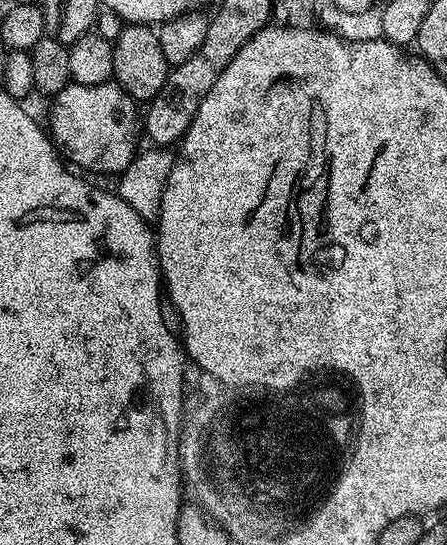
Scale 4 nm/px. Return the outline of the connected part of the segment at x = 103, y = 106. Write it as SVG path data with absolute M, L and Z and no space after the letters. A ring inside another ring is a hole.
M72 81L67 87L60 89L58 95L53 96L51 103L54 104L50 107L48 134L54 146L57 147L58 154L67 164L75 168L83 167L83 169L78 168L83 172L95 171L98 175L113 175L113 177L120 176L128 169L139 150L137 135L140 135L140 107L126 90L118 86L117 82L80 85Z

